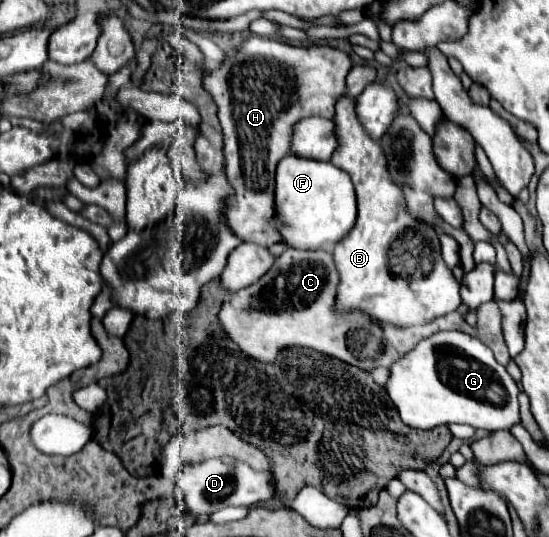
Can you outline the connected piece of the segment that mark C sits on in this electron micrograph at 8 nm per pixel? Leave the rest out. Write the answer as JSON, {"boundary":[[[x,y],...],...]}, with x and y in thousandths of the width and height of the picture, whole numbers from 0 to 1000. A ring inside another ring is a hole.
{"boundary":[[[597,462],[557,469],[557,473],[550,473],[546,466],[517,466],[510,477],[503,477],[499,495],[470,525],[463,525],[444,540],[426,544],[404,562],[397,596],[404,615],[415,622],[415,629],[444,659],[485,678],[495,678],[506,655],[528,644],[550,644],[550,648],[561,644],[576,655],[608,663],[659,689],[681,682],[707,685],[710,674],[740,659],[740,652],[747,652],[754,637],[801,615],[838,615],[856,626],[867,626],[900,655],[900,667],[914,682],[922,682],[933,670],[918,637],[914,581],[900,559],[871,574],[867,611],[852,607],[834,581],[801,588],[798,596],[772,607],[721,611],[710,603],[681,600],[678,592],[667,592],[667,585],[659,581],[634,581],[612,588],[605,577],[612,529],[616,529],[616,510],[608,503],[605,469]]]}

